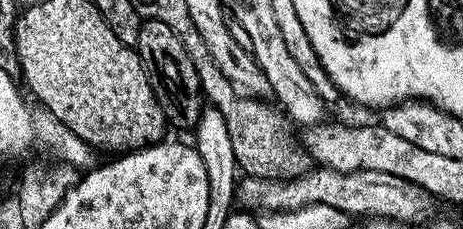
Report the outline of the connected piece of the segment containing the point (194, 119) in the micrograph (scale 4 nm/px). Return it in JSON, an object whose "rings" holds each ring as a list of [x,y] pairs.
{"rings":[[[146,18],[139,29],[139,41],[136,45],[136,53],[141,58],[143,69],[151,81],[151,89],[159,101],[159,105],[165,114],[165,122],[170,128],[178,127],[181,131],[192,132],[197,126],[203,110],[203,94],[200,85],[199,73],[195,71],[195,65],[191,57],[187,55],[187,49],[183,47],[180,37],[163,21],[155,18]]]}

